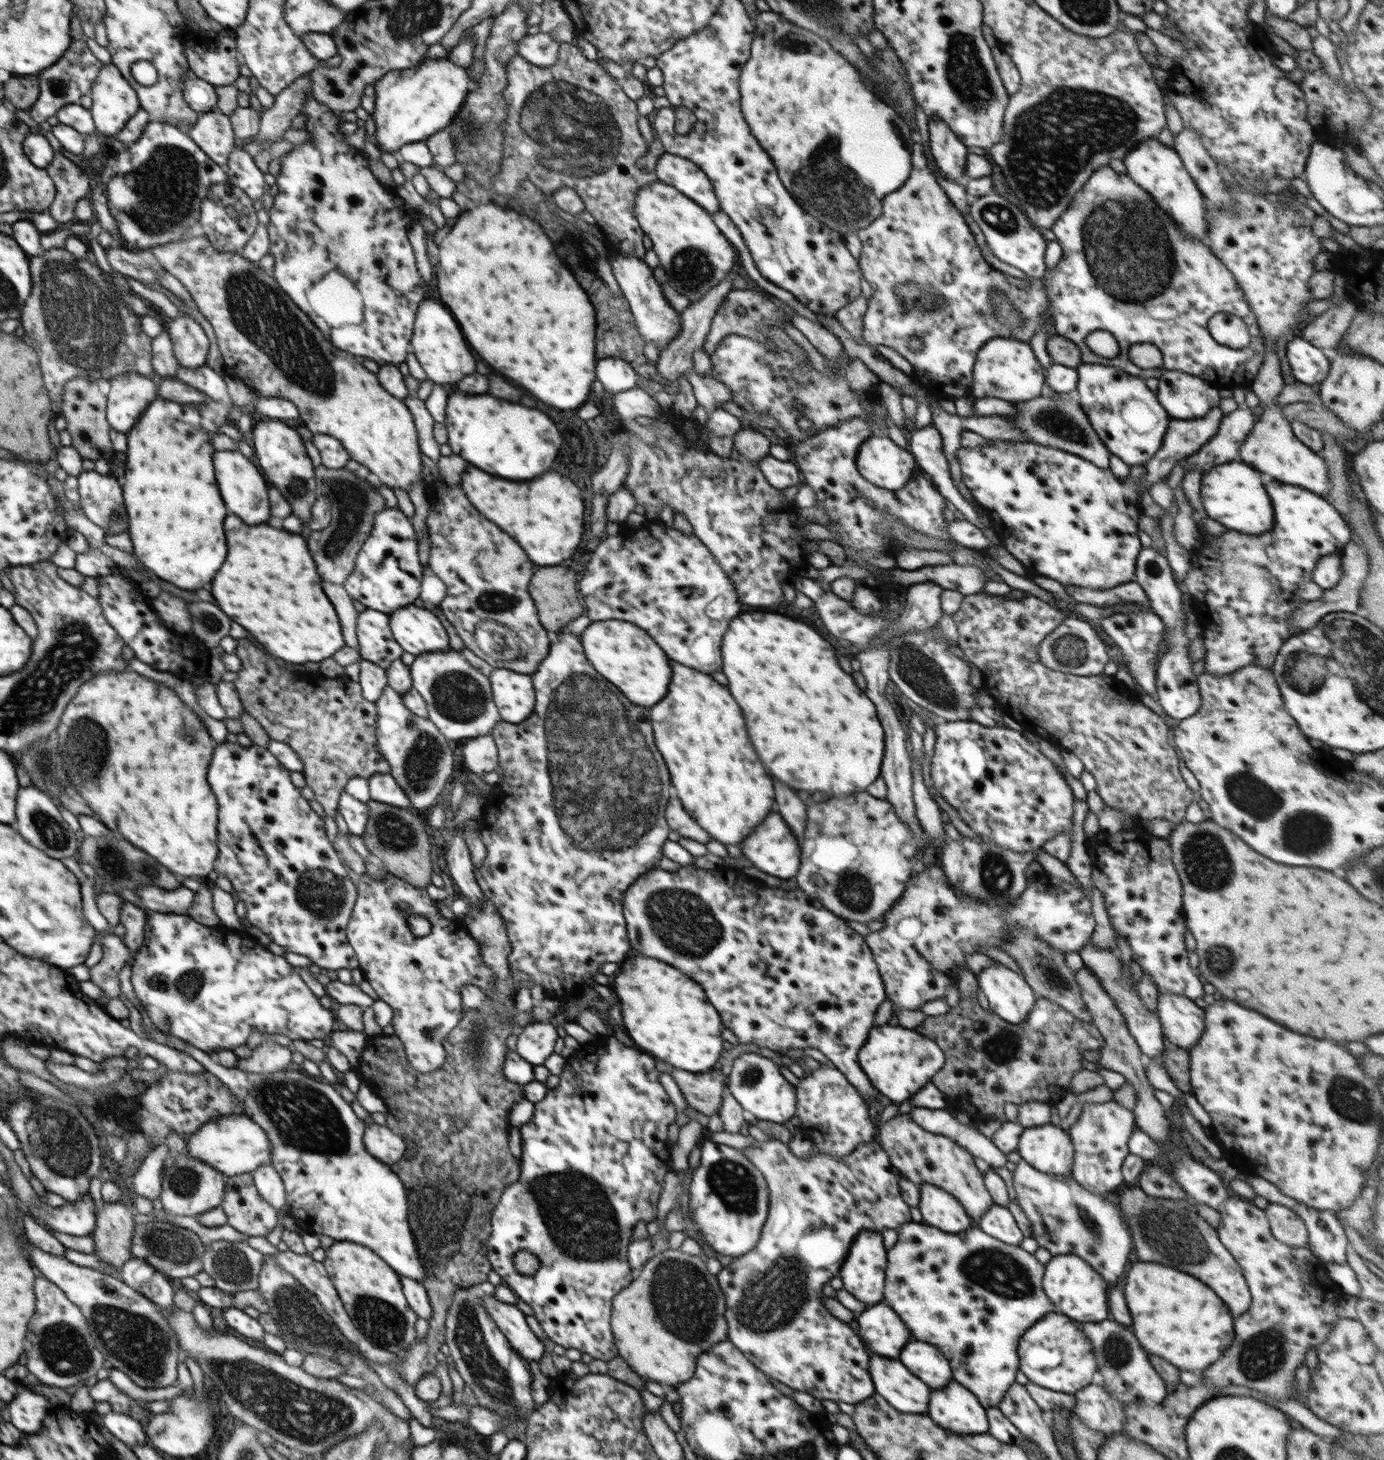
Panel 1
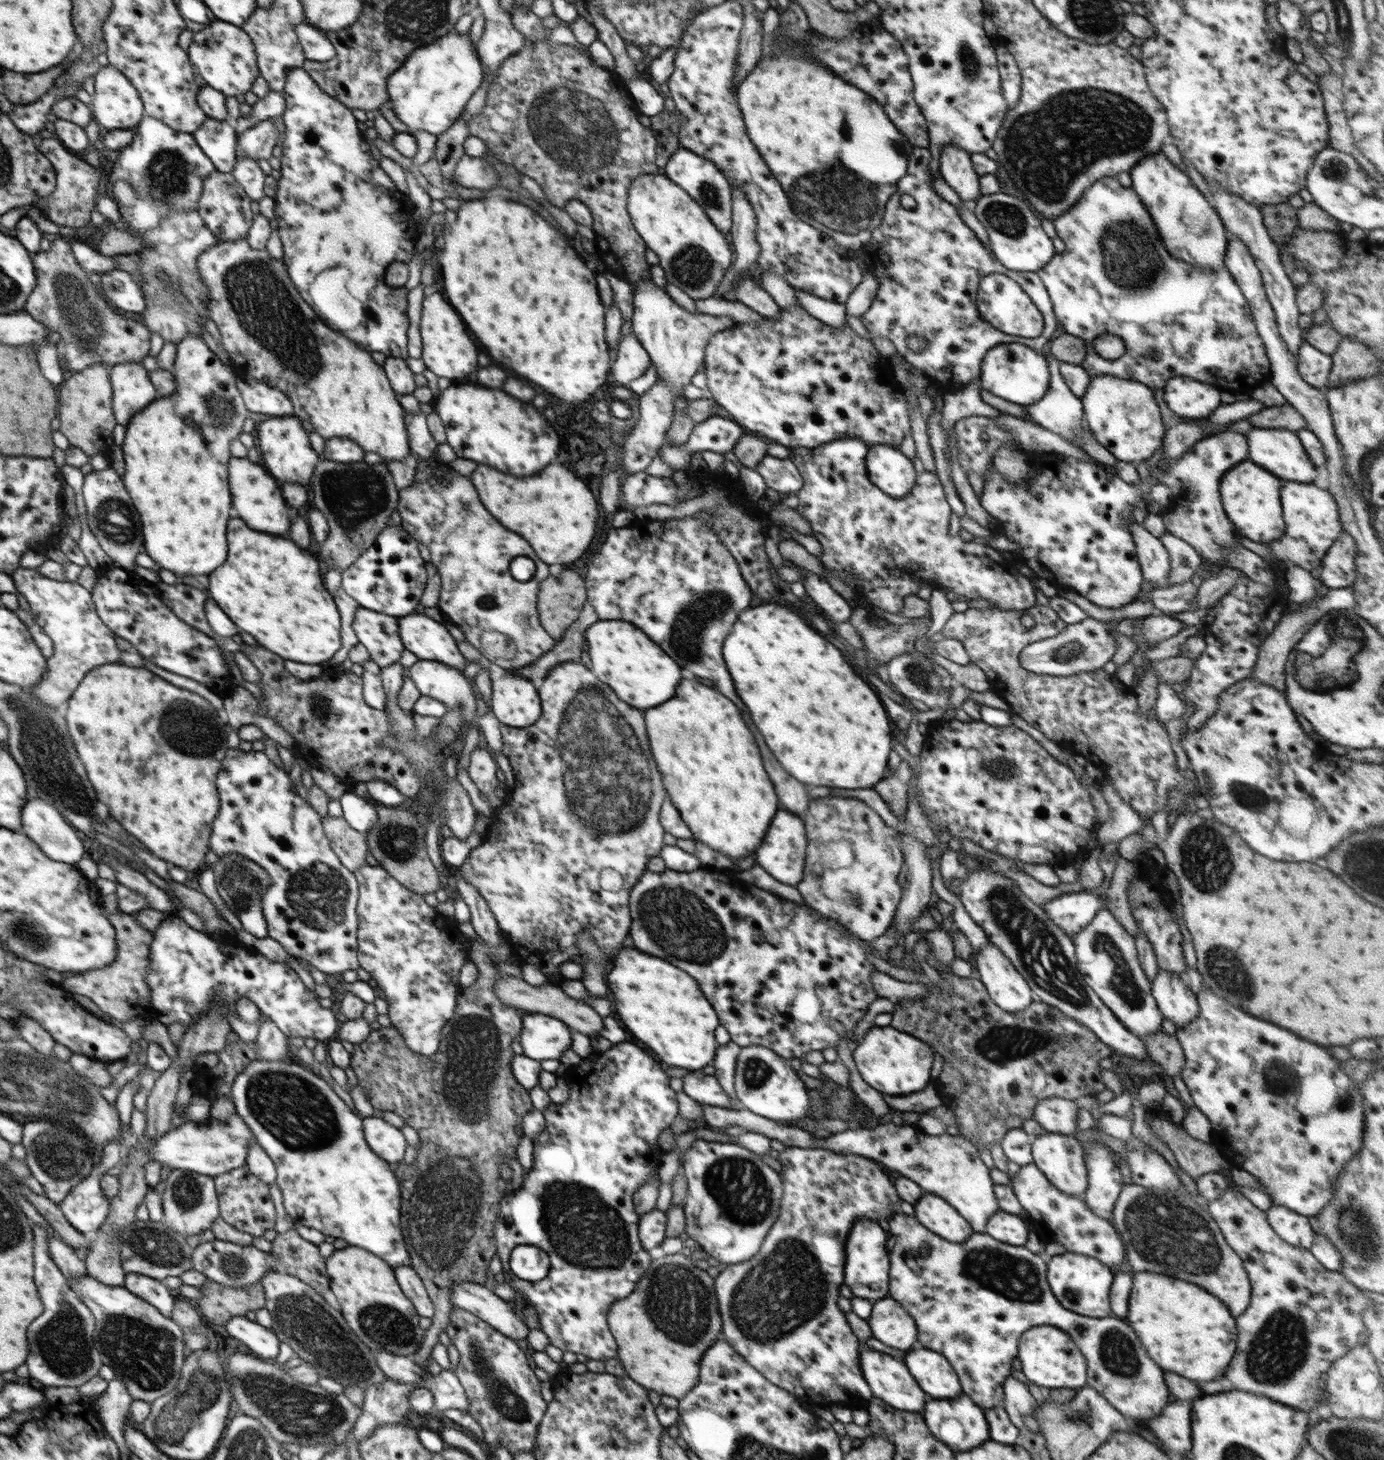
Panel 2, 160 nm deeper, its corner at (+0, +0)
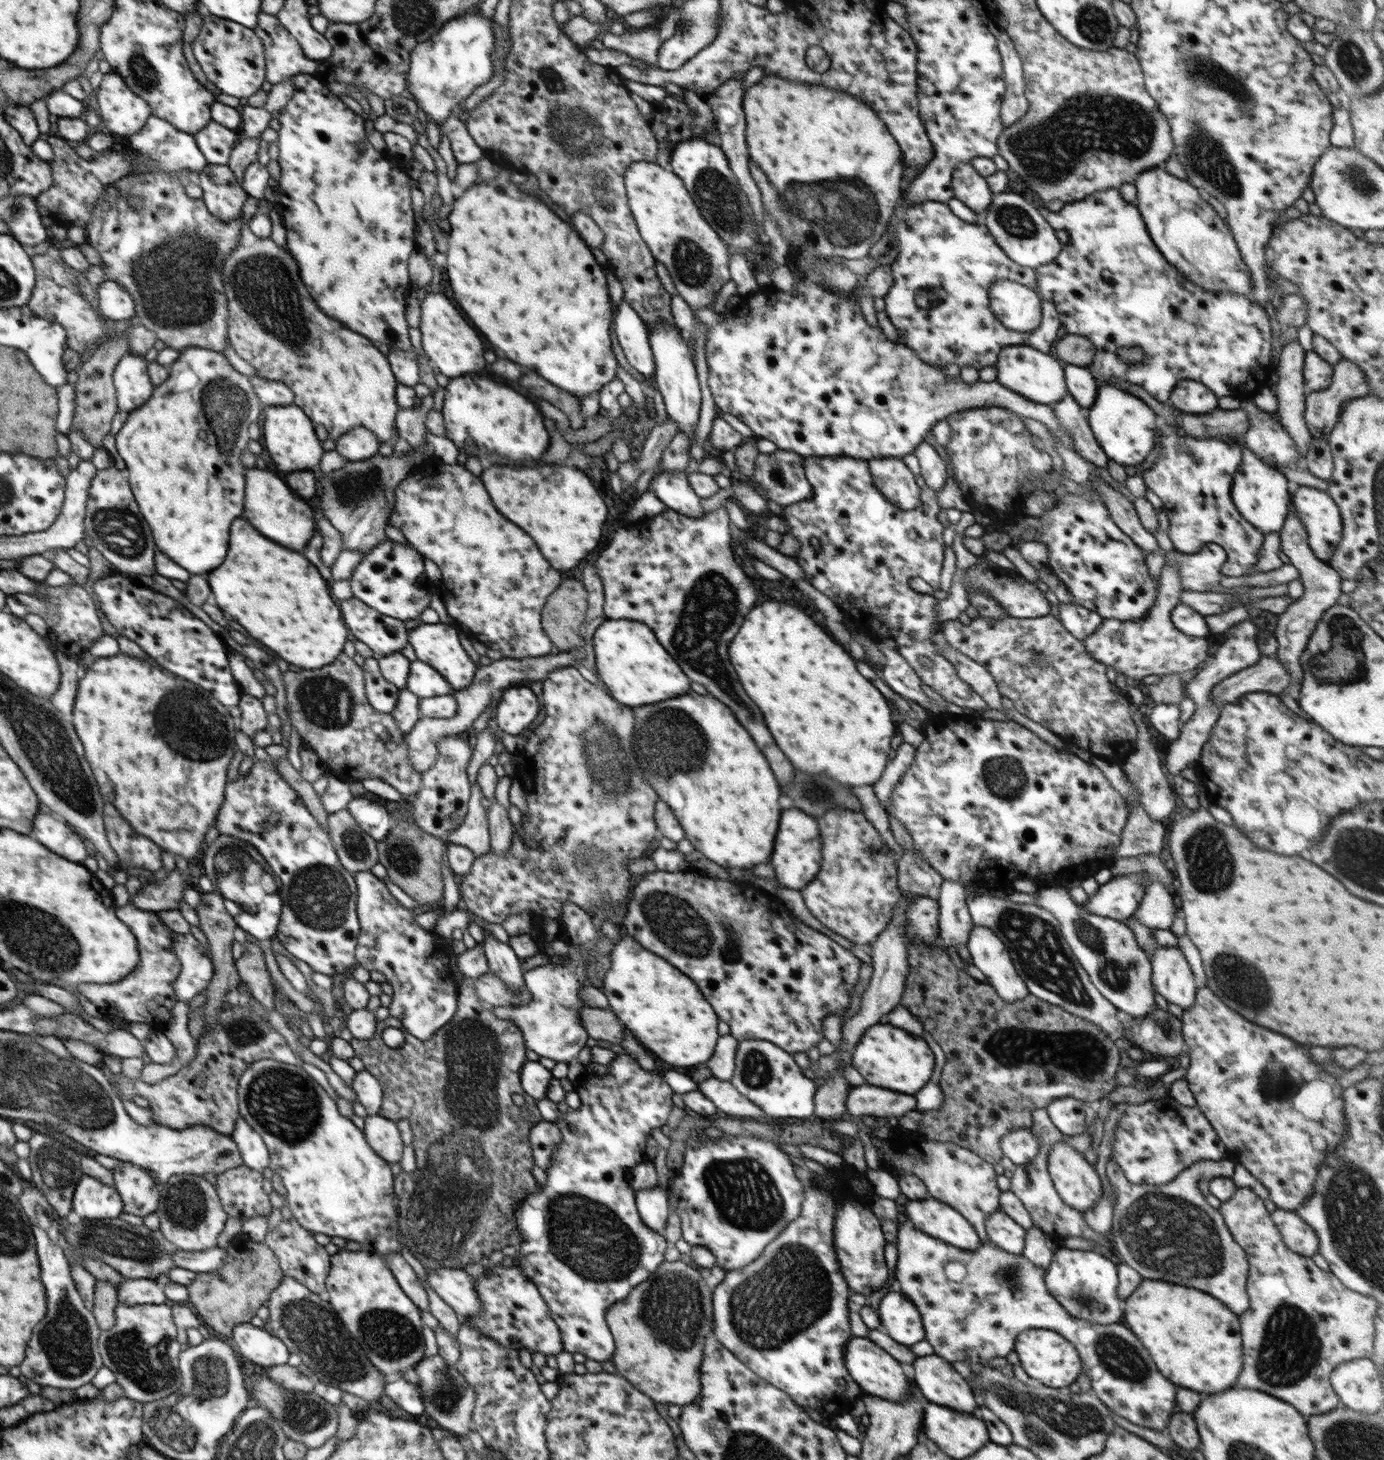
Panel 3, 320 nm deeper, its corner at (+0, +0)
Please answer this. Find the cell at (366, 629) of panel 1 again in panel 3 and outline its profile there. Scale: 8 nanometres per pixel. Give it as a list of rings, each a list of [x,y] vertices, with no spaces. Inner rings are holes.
[[[352,597],[348,600],[342,600],[342,614],[350,632],[358,640],[365,642],[377,658],[398,653],[409,643],[409,630],[406,629],[403,620],[382,614],[376,609],[370,608],[359,598]]]

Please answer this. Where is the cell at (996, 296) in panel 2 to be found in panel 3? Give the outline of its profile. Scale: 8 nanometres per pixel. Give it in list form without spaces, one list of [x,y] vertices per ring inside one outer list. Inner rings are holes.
[[[1118,190],[1096,192],[1082,202],[1066,204],[1060,212],[1040,210],[1054,231],[1066,232],[1069,244],[1049,264],[1035,270],[1037,291],[1023,284],[998,280],[989,290],[995,322],[1014,332],[1034,332],[1041,324],[1044,299],[1050,301],[1061,316],[1067,334],[1088,338],[1096,347],[1094,360],[1087,366],[1097,381],[1115,376],[1142,386],[1150,396],[1166,402],[1174,386],[1182,380],[1202,382],[1216,396],[1236,396],[1244,403],[1268,387],[1272,364],[1272,326],[1264,307],[1235,292],[1212,292],[1192,286],[1166,258],[1158,252],[1146,230],[1140,210],[1126,204]],[[1126,345],[1145,352],[1143,362],[1124,362],[1115,353]]]

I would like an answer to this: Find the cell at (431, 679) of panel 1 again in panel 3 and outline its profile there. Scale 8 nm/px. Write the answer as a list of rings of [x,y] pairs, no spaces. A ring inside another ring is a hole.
[[[420,659],[412,661],[410,664],[406,689],[418,696],[420,700],[448,696],[454,692],[448,685],[448,681],[438,671]]]

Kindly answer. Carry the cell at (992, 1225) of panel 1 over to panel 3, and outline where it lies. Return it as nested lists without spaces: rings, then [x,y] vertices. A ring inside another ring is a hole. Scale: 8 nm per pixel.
[[[999,1210],[990,1214],[985,1223],[988,1239],[1010,1254],[1021,1254],[1025,1247],[1027,1229]]]

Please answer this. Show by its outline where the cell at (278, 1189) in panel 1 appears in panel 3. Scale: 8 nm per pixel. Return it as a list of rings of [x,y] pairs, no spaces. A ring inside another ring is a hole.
[[[237,1119],[230,1135],[240,1150],[243,1165],[261,1173],[270,1166],[270,1154],[263,1138],[244,1119]]]

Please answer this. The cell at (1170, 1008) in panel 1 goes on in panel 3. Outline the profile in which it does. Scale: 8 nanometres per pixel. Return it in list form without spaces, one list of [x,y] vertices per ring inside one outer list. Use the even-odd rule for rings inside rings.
[[[1158,947],[1150,959],[1154,990],[1170,1004],[1190,1008],[1198,988],[1185,954],[1179,948]]]

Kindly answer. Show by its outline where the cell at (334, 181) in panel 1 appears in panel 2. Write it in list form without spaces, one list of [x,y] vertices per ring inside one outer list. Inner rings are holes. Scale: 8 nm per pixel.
[[[303,67],[287,74],[282,93],[286,101],[282,115],[286,138],[280,139],[279,143],[282,147],[281,178],[277,180],[278,188],[273,198],[276,207],[272,223],[283,244],[283,262],[288,274],[302,298],[328,328],[342,332],[346,338],[366,350],[407,359],[409,290],[405,286],[396,288],[388,285],[384,276],[392,262],[408,264],[416,252],[420,225],[412,212],[412,200],[408,194],[396,188],[396,183],[370,153],[367,139],[358,129],[351,109],[326,94]],[[336,268],[344,268],[348,274],[338,282],[338,276],[330,276],[332,280],[318,284],[322,286],[318,290],[332,290],[330,294],[314,294],[312,290],[316,288],[316,278],[322,276],[322,272]]]

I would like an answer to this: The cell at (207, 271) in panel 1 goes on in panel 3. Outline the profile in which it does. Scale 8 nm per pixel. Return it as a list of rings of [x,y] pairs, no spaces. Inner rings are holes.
[[[242,226],[240,244],[236,246],[236,249],[232,251],[230,257],[224,261],[224,267],[221,268],[218,273],[222,276],[224,294],[227,296],[227,309],[229,310],[228,322],[228,336],[231,342],[231,348],[236,351],[238,356],[241,356],[246,362],[249,362],[257,371],[259,377],[265,379],[282,381],[287,384],[292,392],[295,394],[294,404],[299,406],[307,415],[308,418],[315,424],[325,426],[328,436],[333,441],[340,438],[345,432],[355,429],[357,426],[363,426],[365,429],[371,430],[379,438],[380,442],[386,442],[390,440],[395,427],[395,416],[400,408],[397,403],[395,395],[398,382],[394,373],[392,372],[388,357],[384,355],[373,342],[370,342],[368,338],[344,328],[340,322],[328,318],[318,306],[316,302],[312,300],[312,296],[308,294],[308,290],[304,288],[303,280],[301,279],[299,268],[296,264],[296,260],[292,258],[287,250],[282,250],[279,246],[270,238],[258,238],[254,233],[250,231],[247,226]]]

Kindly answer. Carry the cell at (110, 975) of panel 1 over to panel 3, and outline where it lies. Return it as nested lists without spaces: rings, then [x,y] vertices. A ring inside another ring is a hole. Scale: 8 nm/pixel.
[[[132,903],[117,907],[116,916],[134,933],[138,944],[139,963],[121,982],[96,984],[83,982],[76,986],[92,1004],[110,1018],[121,1018],[124,1022],[143,1022],[144,1024],[160,1020],[168,1023],[173,1017],[173,1006],[177,1001],[175,980],[181,969],[180,959],[172,950],[173,934],[157,913],[136,908]]]

